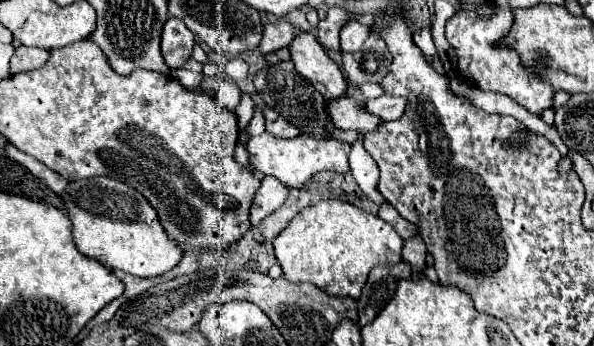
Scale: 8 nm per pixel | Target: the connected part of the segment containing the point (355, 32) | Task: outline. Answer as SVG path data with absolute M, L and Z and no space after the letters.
M348 19L346 25L340 31L340 45L344 53L356 53L360 51L360 47L364 45L364 41L368 39L370 31L366 25L362 25L356 19Z

